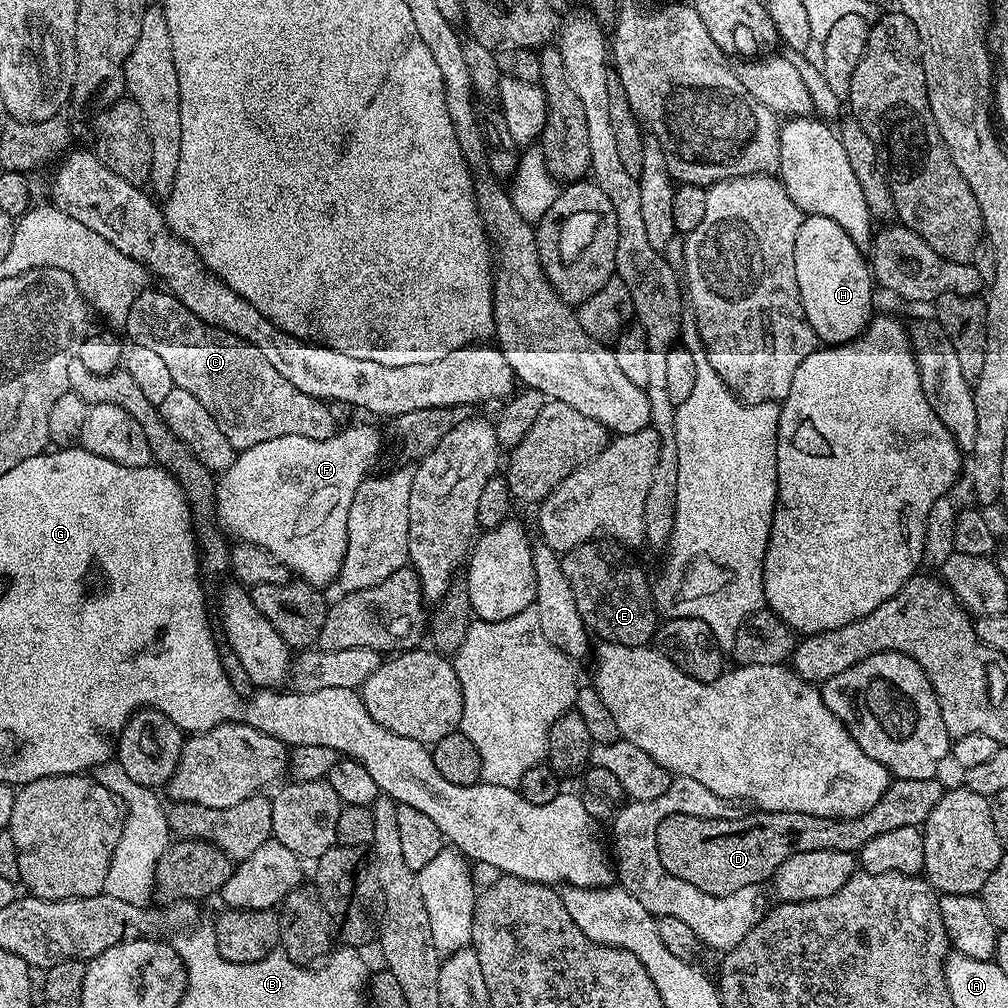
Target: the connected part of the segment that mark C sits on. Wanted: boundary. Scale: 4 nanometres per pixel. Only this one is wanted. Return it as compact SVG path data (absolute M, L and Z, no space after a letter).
M145 290L134 298L130 306L130 314L126 318L123 331L128 332L127 339L132 344L146 346L150 350L155 350L170 369L170 378L175 387L182 390L190 390L206 410L210 410L210 418L218 422L222 434L226 434L226 439L230 446L238 450L258 446L258 442L270 442L270 438L286 438L290 434L298 434L298 438L314 438L315 440L325 440L330 438L338 430L336 416L331 412L329 405L323 400L316 400L310 394L302 394L266 358L262 355L262 350L234 334L230 334L221 328L210 326L202 322L182 302L176 299L171 292L159 290L151 292Z

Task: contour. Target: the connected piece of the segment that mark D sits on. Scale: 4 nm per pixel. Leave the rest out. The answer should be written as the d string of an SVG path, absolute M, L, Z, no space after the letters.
M910 778L902 780L893 779L888 785L886 794L882 794L882 798L874 806L870 806L870 810L866 810L861 816L849 816L847 818L837 818L834 816L815 816L814 814L798 814L797 812L765 812L763 810L752 810L749 816L738 814L734 818L727 820L726 818L702 818L701 816L691 816L690 814L670 814L670 818L662 818L662 826L658 826L658 834L656 835L656 845L658 846L658 854L656 859L662 862L662 866L670 874L674 874L674 878L682 878L682 882L690 882L690 886L694 886L699 892L704 892L707 896L735 896L737 894L747 893L755 884L771 881L776 875L778 866L782 866L782 862L786 862L786 858L790 858L794 854L802 854L806 850L846 850L847 852L859 853L862 846L866 846L866 842L870 842L870 838L878 838L878 834L886 834L886 830L899 830L901 826L914 826L920 828L924 819L930 814L930 810L934 810L934 806L938 806L940 799L944 797L946 784L940 781L940 778Z

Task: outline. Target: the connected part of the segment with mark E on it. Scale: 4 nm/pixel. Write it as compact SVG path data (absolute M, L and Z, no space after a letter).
M608 538L587 540L563 553L560 565L574 590L578 610L588 631L605 644L648 646L658 627L658 609L650 576L632 561L627 547Z

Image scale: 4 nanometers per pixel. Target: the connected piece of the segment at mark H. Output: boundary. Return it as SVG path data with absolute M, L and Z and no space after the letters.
M805 215L802 226L798 226L794 278L798 278L802 310L821 345L849 344L867 328L874 315L874 277L869 261L846 231L830 218Z

